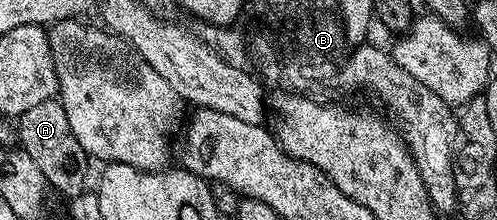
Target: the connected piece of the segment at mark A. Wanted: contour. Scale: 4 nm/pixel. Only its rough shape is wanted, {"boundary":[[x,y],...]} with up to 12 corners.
{"boundary":[[61,100],[16,119],[16,141],[47,186],[87,192],[88,158]]}

